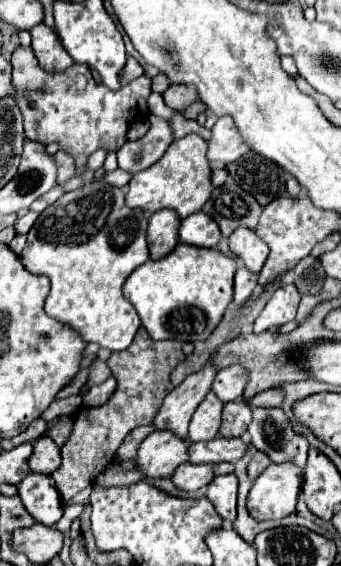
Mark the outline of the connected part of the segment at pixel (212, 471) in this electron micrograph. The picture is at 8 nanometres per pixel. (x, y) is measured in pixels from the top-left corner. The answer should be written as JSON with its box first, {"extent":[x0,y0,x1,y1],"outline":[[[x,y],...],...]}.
{"extent":[171,462,235,492],"outline":[[[185,462],[175,470],[171,480],[179,490],[193,492],[193,490],[199,490],[205,484],[209,484],[213,478],[217,478],[221,474],[229,474],[233,470],[235,470],[235,464],[231,464],[231,462],[219,462],[219,464],[191,464],[191,462]]]}

